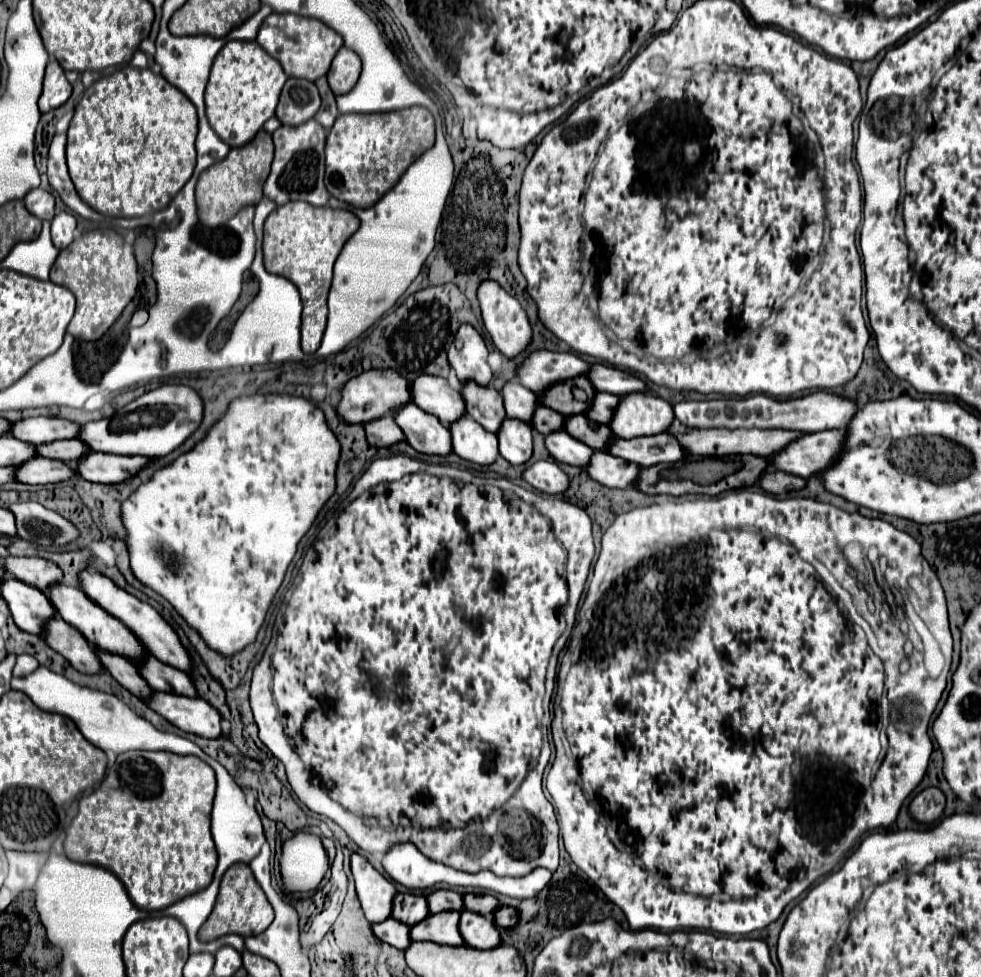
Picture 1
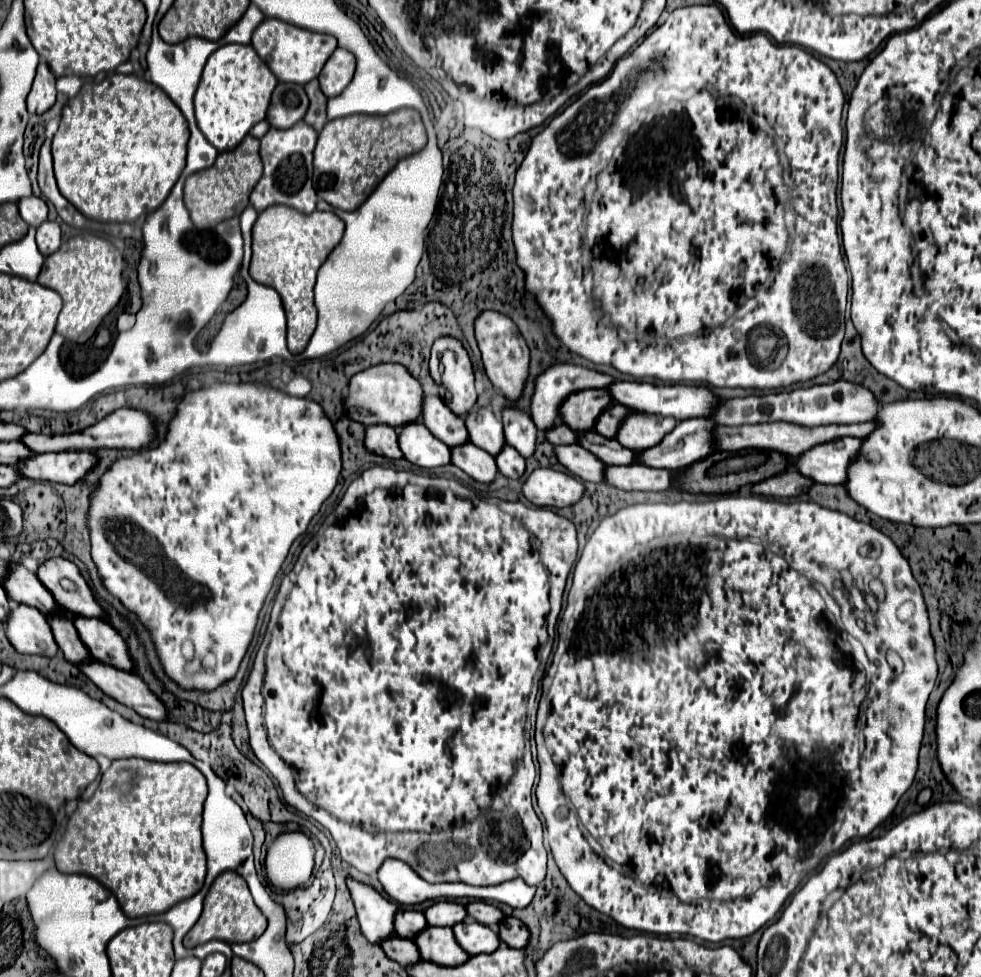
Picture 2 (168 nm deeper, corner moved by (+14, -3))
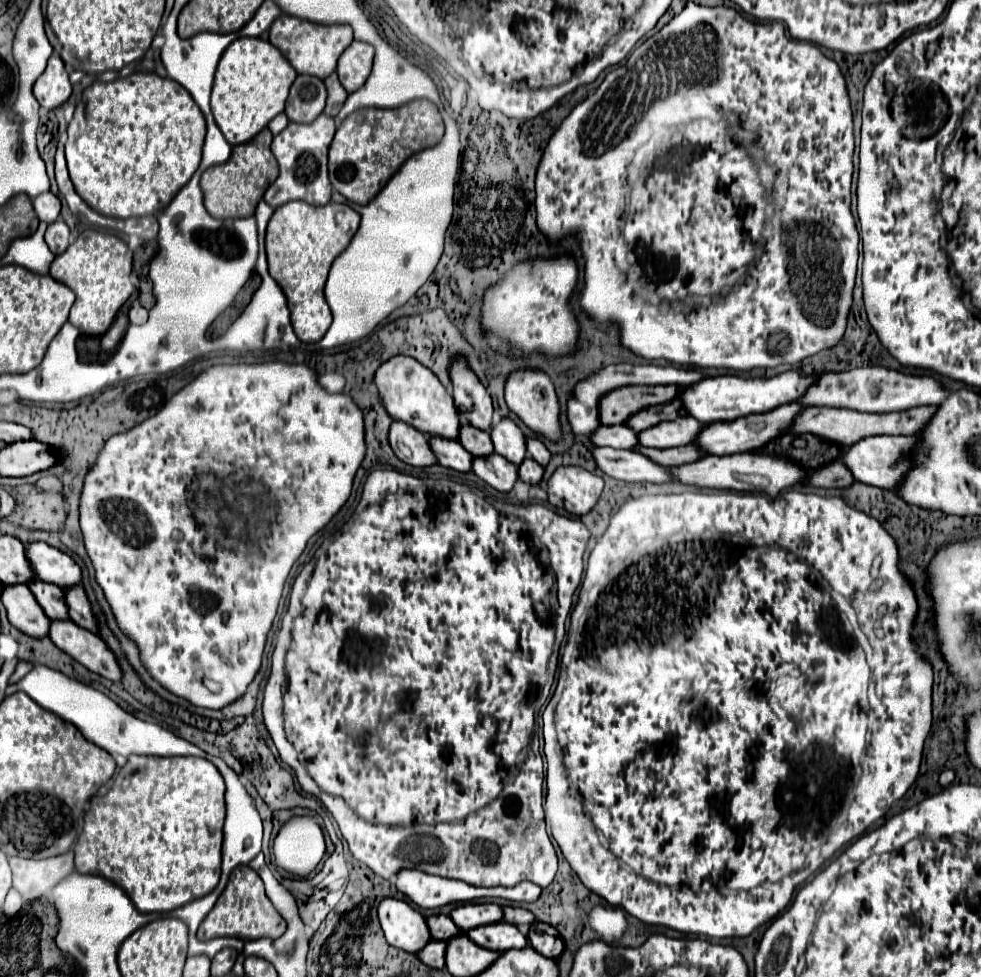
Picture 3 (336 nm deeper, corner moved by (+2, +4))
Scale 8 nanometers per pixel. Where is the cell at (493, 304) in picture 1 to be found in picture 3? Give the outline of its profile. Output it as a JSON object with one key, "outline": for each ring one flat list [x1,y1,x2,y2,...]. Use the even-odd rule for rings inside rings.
{"outline":[[517,369,507,375,505,381,505,401,513,413,521,417,525,425,529,425,533,431,557,441,561,437,559,433,559,401,553,389,553,383,549,375,541,369]]}

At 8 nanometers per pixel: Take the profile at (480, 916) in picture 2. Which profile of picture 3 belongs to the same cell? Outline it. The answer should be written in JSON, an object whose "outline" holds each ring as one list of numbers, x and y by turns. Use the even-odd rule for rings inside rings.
{"outline":[[501,907,503,909,503,913,505,913,505,921,507,923,513,923,513,925,531,925,533,921,535,921,535,917,533,917,533,913,529,913,527,909,521,909,521,907]]}

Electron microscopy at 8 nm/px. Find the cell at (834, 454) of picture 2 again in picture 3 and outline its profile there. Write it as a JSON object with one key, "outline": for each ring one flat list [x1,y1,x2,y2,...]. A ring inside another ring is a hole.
{"outline":[[877,435,877,437,865,437,863,441,857,441,855,445,847,447,845,453,841,453,841,459,845,467,853,473,855,481,883,487,883,489,895,489,895,485,903,479,907,473,907,451,913,447,917,437,893,437,893,435]]}

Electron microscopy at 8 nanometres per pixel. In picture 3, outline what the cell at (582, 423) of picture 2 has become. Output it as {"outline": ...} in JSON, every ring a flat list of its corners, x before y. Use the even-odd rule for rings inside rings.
{"outline":[[627,385,609,391,599,401,599,421,603,425,625,423,633,413,675,399,677,385]]}

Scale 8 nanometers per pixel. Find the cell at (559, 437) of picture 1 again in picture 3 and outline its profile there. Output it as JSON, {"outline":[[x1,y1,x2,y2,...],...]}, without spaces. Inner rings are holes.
{"outline":[[593,447,593,459,605,475,619,481,651,481,651,483,671,481,667,467,649,461,647,457,635,451]]}

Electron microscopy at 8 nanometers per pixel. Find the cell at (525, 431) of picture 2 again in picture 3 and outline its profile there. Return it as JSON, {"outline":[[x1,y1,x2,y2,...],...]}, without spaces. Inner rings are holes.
{"outline":[[529,437,527,439,527,455,533,457,543,467,549,463,549,457,551,457,549,449,545,447,545,443,541,439,537,439,537,437]]}

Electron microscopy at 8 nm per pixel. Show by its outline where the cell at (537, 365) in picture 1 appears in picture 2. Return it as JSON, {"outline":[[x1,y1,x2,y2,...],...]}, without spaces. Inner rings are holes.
{"outline":[[557,364,557,366,551,366,535,382,535,396,533,396,533,402,531,402,531,418,533,418,535,426,541,432,551,430,555,424,561,422,559,408,561,408,561,404,565,402,565,398,569,394,579,392,579,390,587,390,587,388,609,388,613,382,615,382,613,376,597,372,597,370,583,368,583,366,575,366,575,364]]}

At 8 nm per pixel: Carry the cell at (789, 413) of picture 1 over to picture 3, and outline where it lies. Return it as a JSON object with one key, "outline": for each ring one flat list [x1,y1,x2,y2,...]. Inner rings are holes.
{"outline":[[865,367,843,373,825,373,817,383,813,383,797,403,803,407,841,407,841,409,861,409,865,413,891,413,893,409,911,409,919,405,939,405,947,397,947,391,933,377,903,375,883,367]]}

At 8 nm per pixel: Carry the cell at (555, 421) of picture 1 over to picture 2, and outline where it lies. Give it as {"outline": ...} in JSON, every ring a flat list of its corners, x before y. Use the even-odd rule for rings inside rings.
{"outline":[[557,424,555,428,551,428,549,432,545,432,545,438,551,442,551,444,555,444,555,446,559,446,559,444,577,444,577,440,579,440,579,432,575,432,575,430,571,430,567,424]]}

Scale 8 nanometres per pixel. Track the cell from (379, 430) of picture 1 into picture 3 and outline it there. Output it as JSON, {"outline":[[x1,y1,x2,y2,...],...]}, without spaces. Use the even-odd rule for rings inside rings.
{"outline":[[393,421,391,429,389,429,389,445,393,449,393,453,415,467,427,467,437,463,435,455,429,449,427,437,417,431,415,427,403,423,403,421]]}

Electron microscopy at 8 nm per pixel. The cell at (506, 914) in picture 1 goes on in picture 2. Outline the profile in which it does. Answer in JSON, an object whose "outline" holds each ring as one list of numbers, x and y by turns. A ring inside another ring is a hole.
{"outline":[[507,916,499,924,499,936,507,946,517,948,517,950,523,950,529,944,529,928,513,916]]}

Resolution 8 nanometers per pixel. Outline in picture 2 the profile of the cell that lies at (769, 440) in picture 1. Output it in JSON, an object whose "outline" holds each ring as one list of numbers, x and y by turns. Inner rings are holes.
{"outline":[[767,422,767,424,745,424,745,426,719,426,715,430,717,438,717,450,729,450,737,452,743,448,769,448,777,452,785,452,797,460,801,454,811,450,817,444,825,444,843,436,853,436,853,438,865,438,875,430,877,424,865,422,865,424,829,424,829,426,815,426,815,428,805,428,799,424,789,424,789,422]]}

